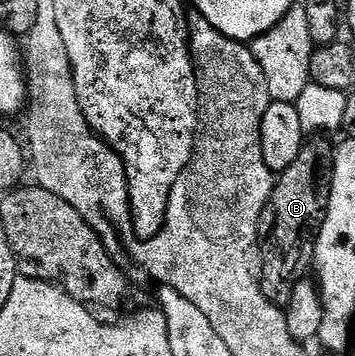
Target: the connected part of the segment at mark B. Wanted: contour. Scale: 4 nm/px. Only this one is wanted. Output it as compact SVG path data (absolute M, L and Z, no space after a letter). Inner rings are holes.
M313 136L305 141L303 148L299 152L299 156L295 156L295 164L291 164L291 168L287 168L277 179L271 192L271 196L267 200L267 204L263 208L263 216L259 220L259 228L257 229L257 245L261 247L261 291L263 296L267 296L267 300L271 300L279 307L286 307L291 300L291 292L295 292L295 284L302 281L306 277L305 269L310 269L313 262L313 251L317 241L317 232L321 228L321 222L325 218L325 210L329 206L329 183L333 176L333 159L335 157L334 143L328 142L328 137Z

